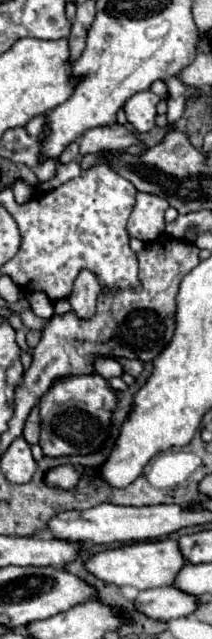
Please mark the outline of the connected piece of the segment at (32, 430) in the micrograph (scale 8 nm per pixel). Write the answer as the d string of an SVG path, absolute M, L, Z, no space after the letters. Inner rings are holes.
M35 406L25 422L25 428L23 428L23 438L29 442L29 444L37 444L39 442L39 408Z

